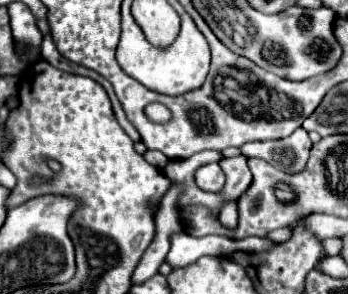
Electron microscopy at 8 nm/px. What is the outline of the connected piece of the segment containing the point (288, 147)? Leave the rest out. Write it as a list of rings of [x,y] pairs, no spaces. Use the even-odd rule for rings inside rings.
[[[298,127],[290,137],[278,141],[252,141],[240,147],[244,157],[260,157],[284,173],[300,173],[306,167],[312,141]]]

